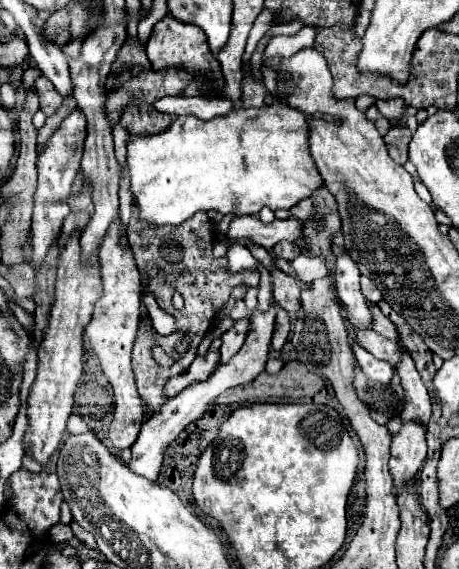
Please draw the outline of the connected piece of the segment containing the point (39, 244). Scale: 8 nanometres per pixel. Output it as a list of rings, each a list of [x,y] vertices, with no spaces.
[[[80,109],[72,111],[62,127],[54,131],[54,135],[48,139],[48,145],[38,155],[38,189],[34,195],[34,215],[32,215],[32,265],[38,269],[56,239],[62,219],[70,213],[70,207],[66,203],[66,197],[70,195],[72,181],[80,169],[80,159],[84,151],[84,139],[86,139],[86,117],[80,113]]]

